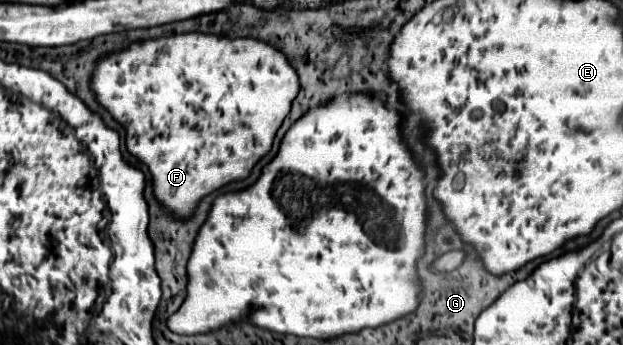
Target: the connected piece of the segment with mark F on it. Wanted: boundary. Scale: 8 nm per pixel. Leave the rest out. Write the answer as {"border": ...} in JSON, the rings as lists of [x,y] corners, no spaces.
{"border":[[[197,32],[161,36],[155,40],[141,40],[141,42],[133,42],[133,46],[129,46],[125,50],[117,50],[117,54],[107,54],[105,58],[97,60],[97,66],[93,68],[93,78],[91,78],[89,86],[95,92],[95,100],[113,116],[113,120],[117,120],[125,128],[125,146],[127,146],[129,154],[133,154],[139,162],[143,162],[149,168],[151,182],[153,182],[153,196],[177,220],[193,216],[199,202],[207,194],[215,192],[235,180],[237,182],[245,180],[251,174],[253,166],[265,154],[269,154],[269,150],[273,146],[273,138],[275,138],[279,126],[283,124],[283,120],[287,118],[287,114],[291,112],[293,98],[299,94],[297,72],[293,70],[291,62],[285,58],[285,54],[281,50],[269,46],[267,42],[255,42],[255,38],[221,38],[217,34],[197,34]]]}

